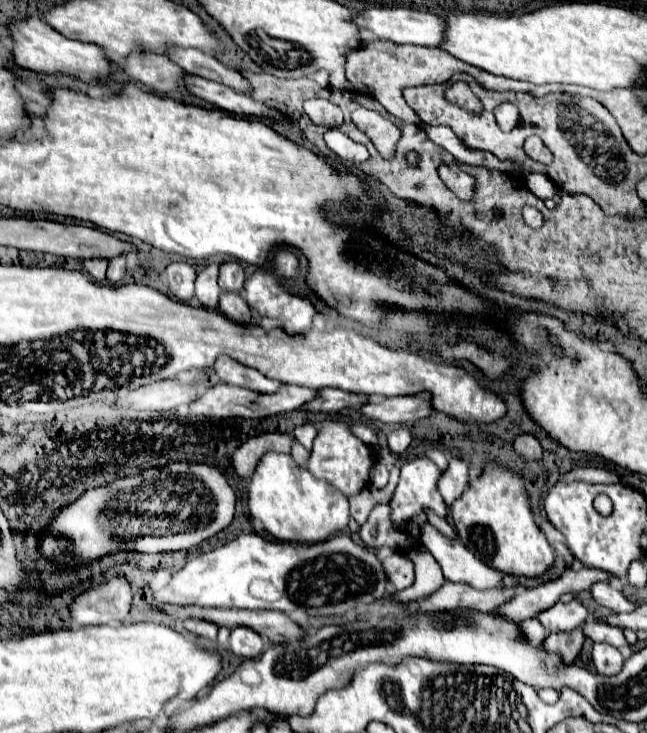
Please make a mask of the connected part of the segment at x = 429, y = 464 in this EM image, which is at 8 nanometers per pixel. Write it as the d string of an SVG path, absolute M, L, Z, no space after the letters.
M418 458L402 466L400 482L390 500L394 524L404 526L406 522L410 522L416 514L424 512L426 508L434 510L442 518L446 516L448 506L444 504L436 488L440 474L442 474L440 468L428 458Z

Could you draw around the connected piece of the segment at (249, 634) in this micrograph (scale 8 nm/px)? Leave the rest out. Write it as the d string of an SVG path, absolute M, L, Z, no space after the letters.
M236 626L236 630L230 632L230 646L236 656L244 658L256 658L264 650L262 638L254 630L248 630L246 626Z

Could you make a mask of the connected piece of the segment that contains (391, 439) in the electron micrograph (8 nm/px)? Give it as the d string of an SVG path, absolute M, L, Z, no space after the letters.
M400 428L400 430L394 430L394 432L388 436L388 446L390 446L392 452L402 454L402 452L408 448L410 440L412 440L410 432L408 432L406 428Z

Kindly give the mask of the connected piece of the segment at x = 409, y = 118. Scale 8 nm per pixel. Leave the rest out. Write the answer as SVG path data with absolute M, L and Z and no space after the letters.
M368 40L358 50L352 50L346 58L346 78L352 84L354 90L366 92L368 96L376 98L392 116L402 120L404 124L421 124L412 108L406 106L402 98L402 90L406 86L424 86L424 84L444 84L448 78L456 72L470 74L480 86L486 86L486 90L514 90L520 92L528 82L518 82L502 76L494 76L486 70L480 70L472 64L466 64L462 60L452 58L448 52L440 48L424 48L424 46L410 46L410 44L394 44L388 40Z

